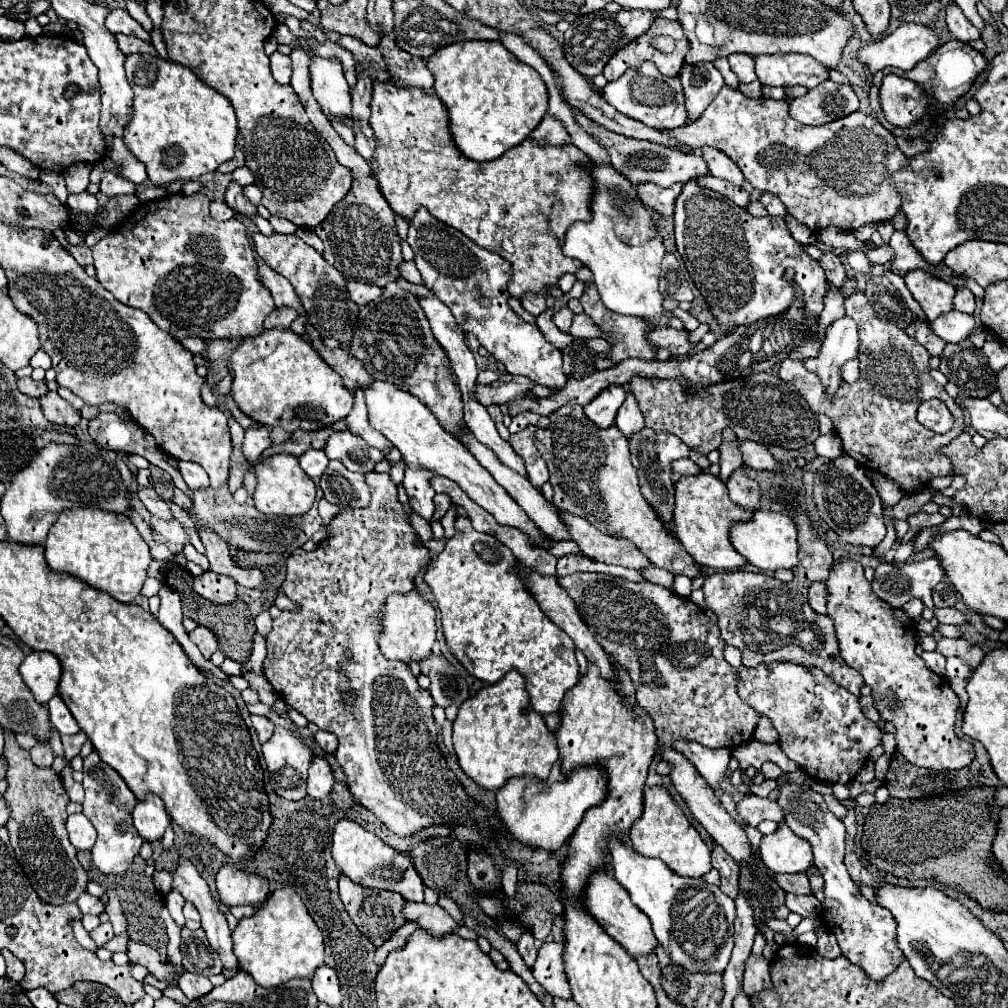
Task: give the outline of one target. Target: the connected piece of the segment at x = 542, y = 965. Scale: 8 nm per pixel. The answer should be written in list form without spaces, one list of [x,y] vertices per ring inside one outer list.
[[[544,943],[538,949],[536,963],[532,967],[536,981],[552,995],[560,999],[572,999],[564,973],[564,943]]]

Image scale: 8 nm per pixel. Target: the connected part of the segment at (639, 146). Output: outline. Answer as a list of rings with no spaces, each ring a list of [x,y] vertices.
[[[574,109],[574,117],[580,123],[580,127],[584,127],[596,139],[596,143],[600,143],[610,153],[610,163],[614,165],[614,169],[618,169],[634,185],[656,183],[660,187],[670,187],[674,183],[686,183],[686,181],[690,181],[694,177],[708,175],[708,165],[700,155],[682,153],[682,151],[676,151],[676,149],[670,149],[670,147],[664,147],[664,145],[658,145],[658,143],[628,139],[624,135],[606,131],[598,123],[592,123],[590,119],[586,119],[578,109]]]

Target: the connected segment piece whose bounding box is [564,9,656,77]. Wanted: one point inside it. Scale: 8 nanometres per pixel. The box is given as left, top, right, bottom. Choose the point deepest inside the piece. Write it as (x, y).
(590, 41)

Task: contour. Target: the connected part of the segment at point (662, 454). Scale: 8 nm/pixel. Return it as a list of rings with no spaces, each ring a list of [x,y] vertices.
[[[650,427],[640,429],[638,433],[634,433],[630,439],[630,457],[632,457],[632,465],[638,471],[640,477],[640,489],[642,495],[646,497],[646,501],[658,511],[658,515],[662,517],[662,521],[666,523],[666,527],[670,531],[674,531],[674,523],[672,523],[672,509],[674,509],[674,483],[670,479],[670,463],[672,459],[682,459],[690,455],[690,449],[676,439],[676,435],[664,433],[664,431],[652,431]]]

